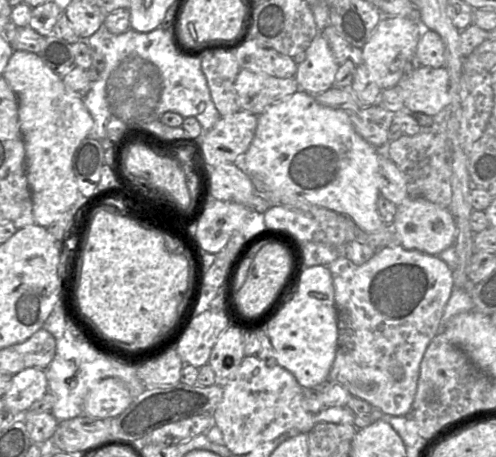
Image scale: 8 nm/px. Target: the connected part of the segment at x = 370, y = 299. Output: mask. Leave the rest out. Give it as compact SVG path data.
M397 243L377 250L377 252L373 255L373 257L362 265L356 265L351 260L349 260L346 256L341 255L335 261L330 263L329 265L318 265L318 266L327 266L329 271L331 272L333 286L334 286L335 303L336 303L336 308L337 308L337 318L338 318L337 351L336 351L336 356L335 356L334 362L332 364L331 370L329 372L328 381L337 381L337 382L341 383L350 392L350 394L352 396L355 396L357 398L360 398L362 400L369 402L374 407L379 408L385 415L391 415L391 416L395 416L395 417L409 415L413 402L414 402L414 399L415 399L415 396L416 396L416 392L417 392L421 361L423 359L423 356L424 356L429 344L436 337L436 335L440 332L440 322L441 322L442 316L443 316L443 312L444 312L445 306L451 296L451 293L455 287L454 279L453 279L453 271L450 269L450 267L444 261L442 261L440 259L439 255L429 255L429 254L426 254L424 252L417 251L417 250L407 250L406 248L402 247L400 244L397 244Z

